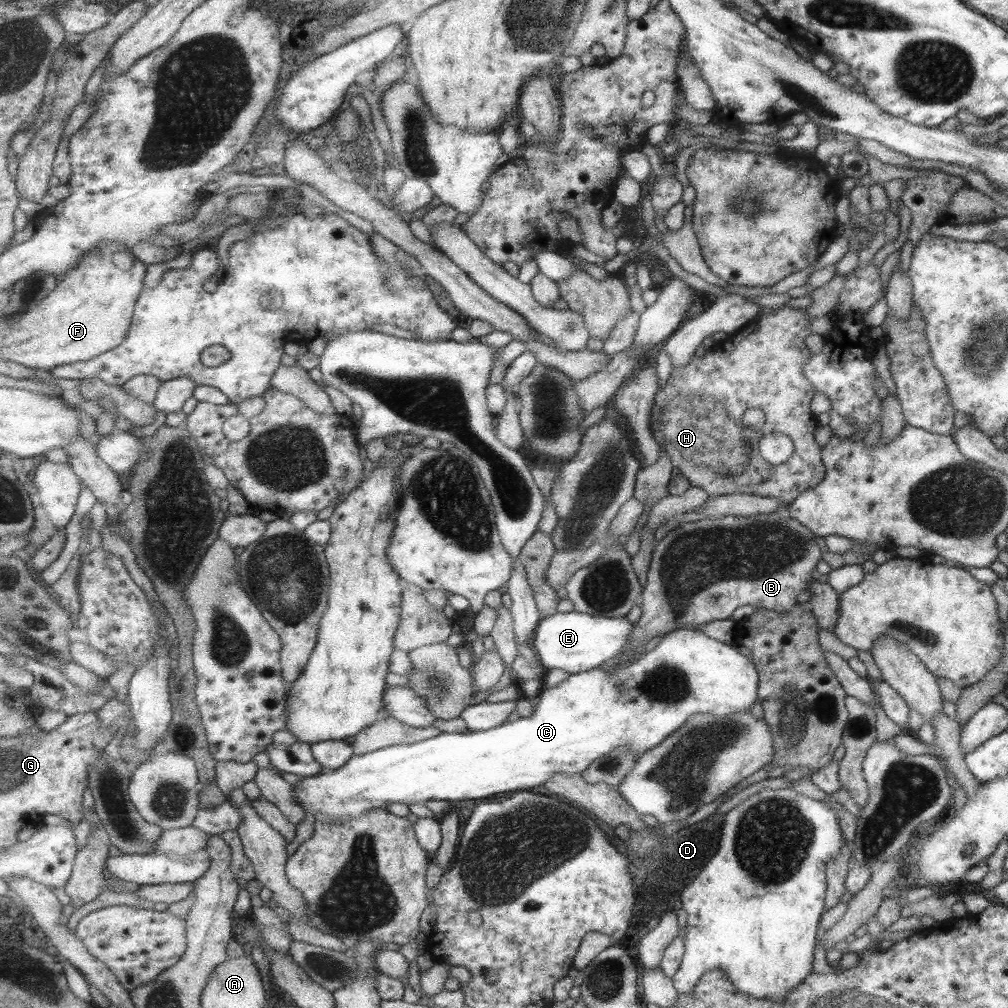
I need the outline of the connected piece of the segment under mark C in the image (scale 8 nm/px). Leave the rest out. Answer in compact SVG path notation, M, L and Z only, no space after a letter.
M681 628L671 631L646 655L642 655L638 660L624 665L615 673L613 671L609 671L611 673L608 674L608 670L596 667L580 674L570 675L564 682L555 687L543 688L538 697L540 703L538 703L536 713L530 718L522 716L521 719L485 731L442 733L440 736L422 742L397 744L376 750L376 752L371 752L370 754L355 754L354 758L342 768L327 769L320 774L304 777L295 786L297 799L304 805L305 810L313 812L316 818L320 814L327 814L330 818L360 818L373 808L388 808L390 804L396 804L396 802L404 802L408 805L426 803L428 800L480 800L480 798L490 798L490 796L496 796L496 794L502 794L502 792L528 790L528 788L534 788L534 786L540 786L540 784L548 786L548 782L556 773L569 774L570 776L583 773L597 758L608 756L614 749L629 748L641 756L645 750L658 746L664 738L673 733L674 730L679 729L683 722L693 714L710 713L726 716L738 711L749 711L750 706L757 700L759 674L755 664L747 656L740 654L734 644L729 645L725 642L714 640L714 638L710 638L707 634L695 629Z

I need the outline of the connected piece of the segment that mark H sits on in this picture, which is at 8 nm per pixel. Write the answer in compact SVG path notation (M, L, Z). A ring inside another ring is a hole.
M786 305L775 311L759 315L741 330L722 339L704 356L692 355L683 367L674 367L670 376L658 389L651 410L653 432L660 445L665 446L673 468L680 470L692 486L699 486L705 497L721 495L752 494L772 497L788 509L800 494L816 488L826 477L826 468L821 458L822 447L816 442L817 417L810 409L810 402L817 393L805 375L805 364L811 350L806 339L810 331L811 318L806 309ZM748 408L761 408L765 414L764 426L754 430L743 426L742 416ZM767 433L786 434L794 442L794 454L784 464L770 464L760 456L759 441Z

